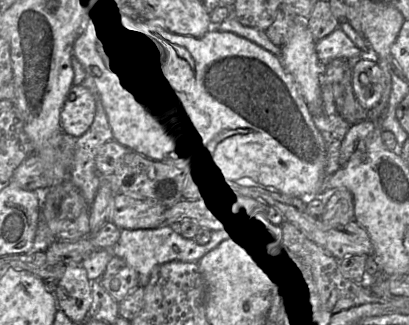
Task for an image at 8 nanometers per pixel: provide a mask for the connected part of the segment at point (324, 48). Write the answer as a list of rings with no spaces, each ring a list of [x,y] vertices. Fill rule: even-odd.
[[[339,27],[317,41],[315,49],[322,66],[327,66],[334,59],[368,59],[368,54],[360,50]]]

